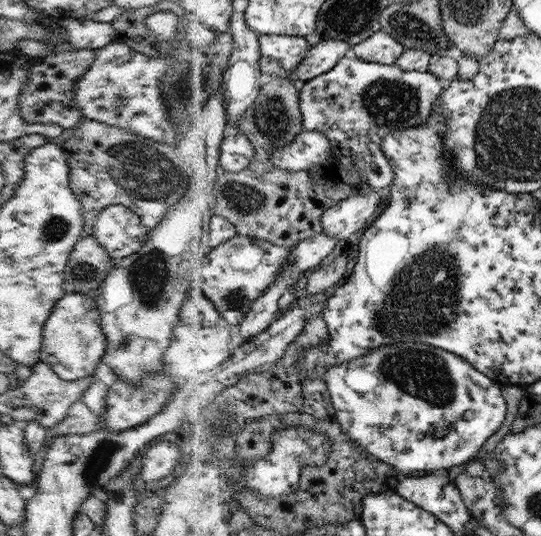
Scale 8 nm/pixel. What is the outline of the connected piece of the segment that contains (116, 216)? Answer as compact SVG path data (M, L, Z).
M118 203L98 213L92 235L117 261L139 251L145 245L148 232L135 212Z

